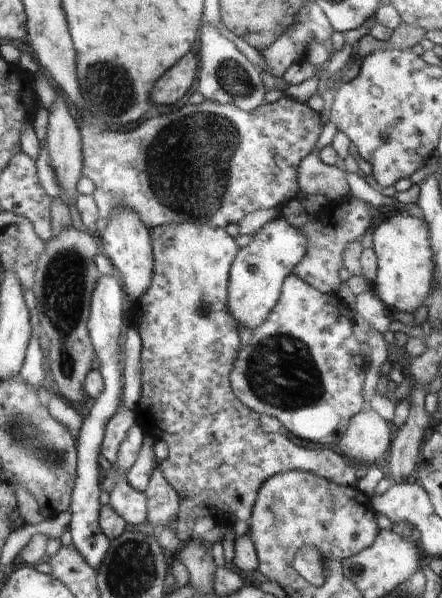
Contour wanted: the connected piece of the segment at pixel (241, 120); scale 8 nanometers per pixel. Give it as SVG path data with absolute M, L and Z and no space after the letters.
M286 96L273 103L264 102L250 111L241 110L234 104L204 100L196 105L186 104L172 114L150 118L131 129L108 129L79 112L76 115L82 128L85 176L96 184L94 195L100 208L100 234L110 226L114 208L120 200L138 212L148 229L184 222L224 228L252 210L281 210L288 198L298 194L298 167L312 154L322 130L318 112L308 108L306 103Z

